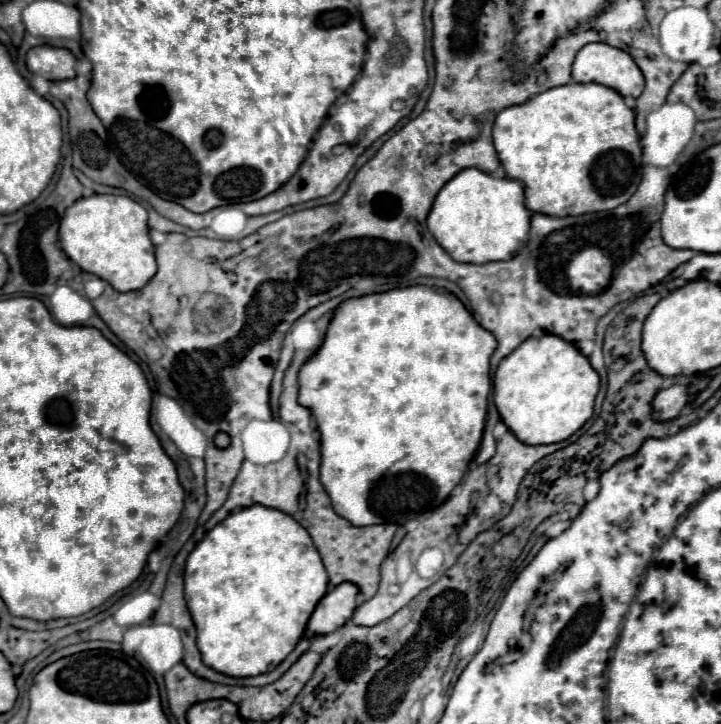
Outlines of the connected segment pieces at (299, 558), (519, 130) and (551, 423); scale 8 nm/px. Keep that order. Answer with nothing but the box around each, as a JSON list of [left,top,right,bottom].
[[184,505,328,677],[494,83,642,217],[494,333,600,445]]

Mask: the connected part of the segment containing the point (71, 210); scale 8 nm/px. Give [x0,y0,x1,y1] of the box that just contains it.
[60,195,156,291]

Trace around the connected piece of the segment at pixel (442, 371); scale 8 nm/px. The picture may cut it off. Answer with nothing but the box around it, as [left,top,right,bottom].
[300,285,496,527]

